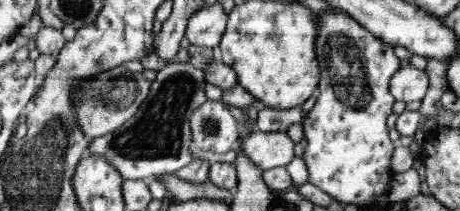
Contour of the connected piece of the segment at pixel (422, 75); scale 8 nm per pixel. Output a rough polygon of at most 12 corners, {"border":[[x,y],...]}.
{"border":[[408,65],[394,73],[390,90],[406,104],[424,99],[426,71]]}

